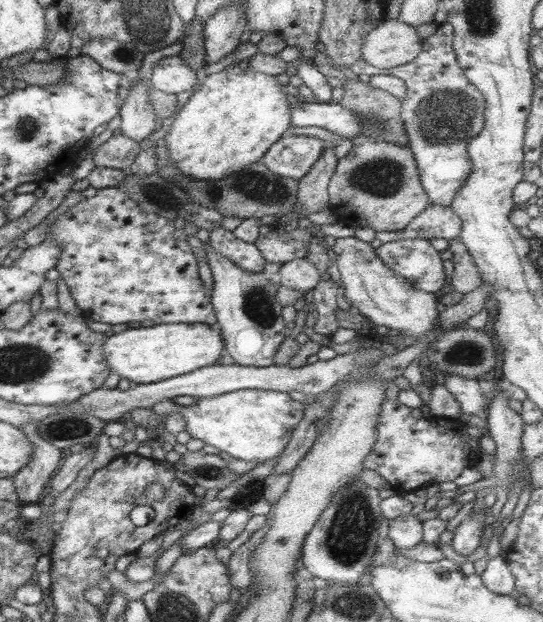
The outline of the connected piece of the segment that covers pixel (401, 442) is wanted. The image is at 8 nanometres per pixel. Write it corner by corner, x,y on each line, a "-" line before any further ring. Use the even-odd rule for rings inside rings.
383,398
376,431
376,441
363,461
363,468
381,475
390,487
399,486
410,492
431,481
453,482
464,468
474,466
481,456
478,442
489,429
487,421
479,428
454,418
424,417
417,408

